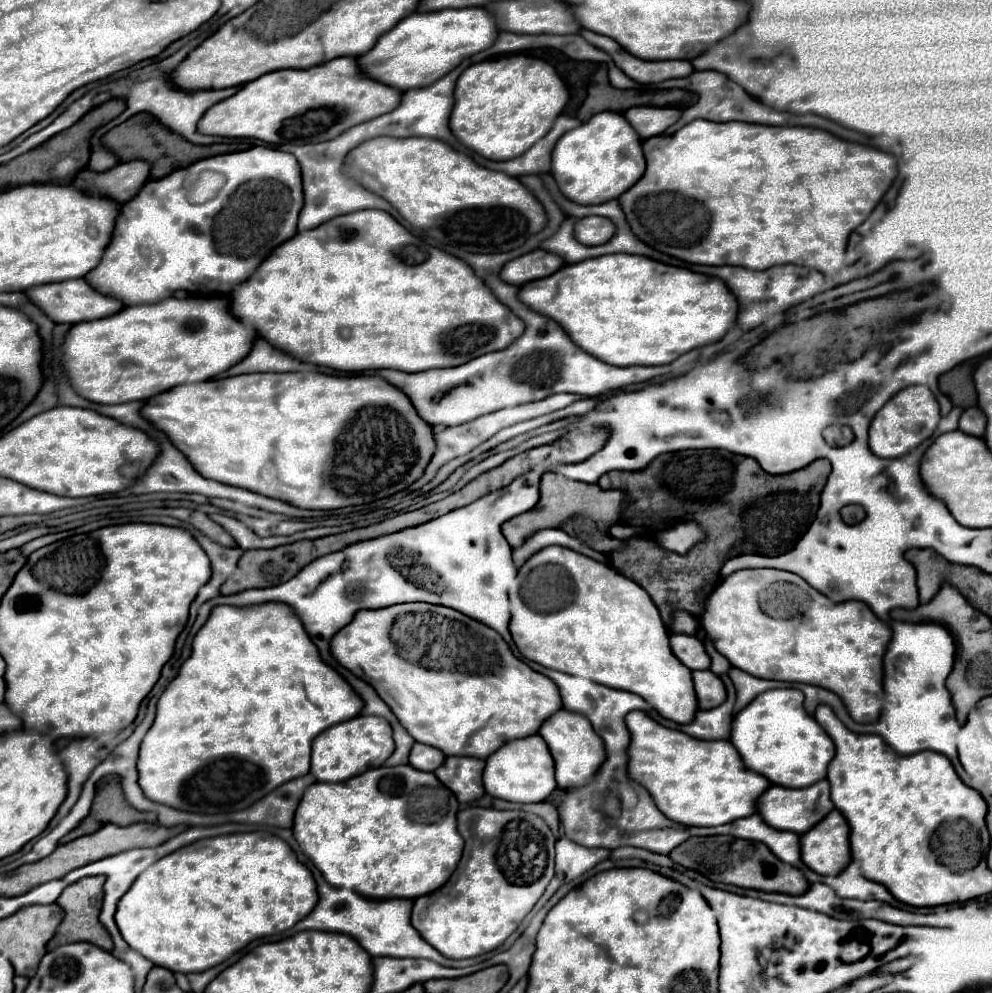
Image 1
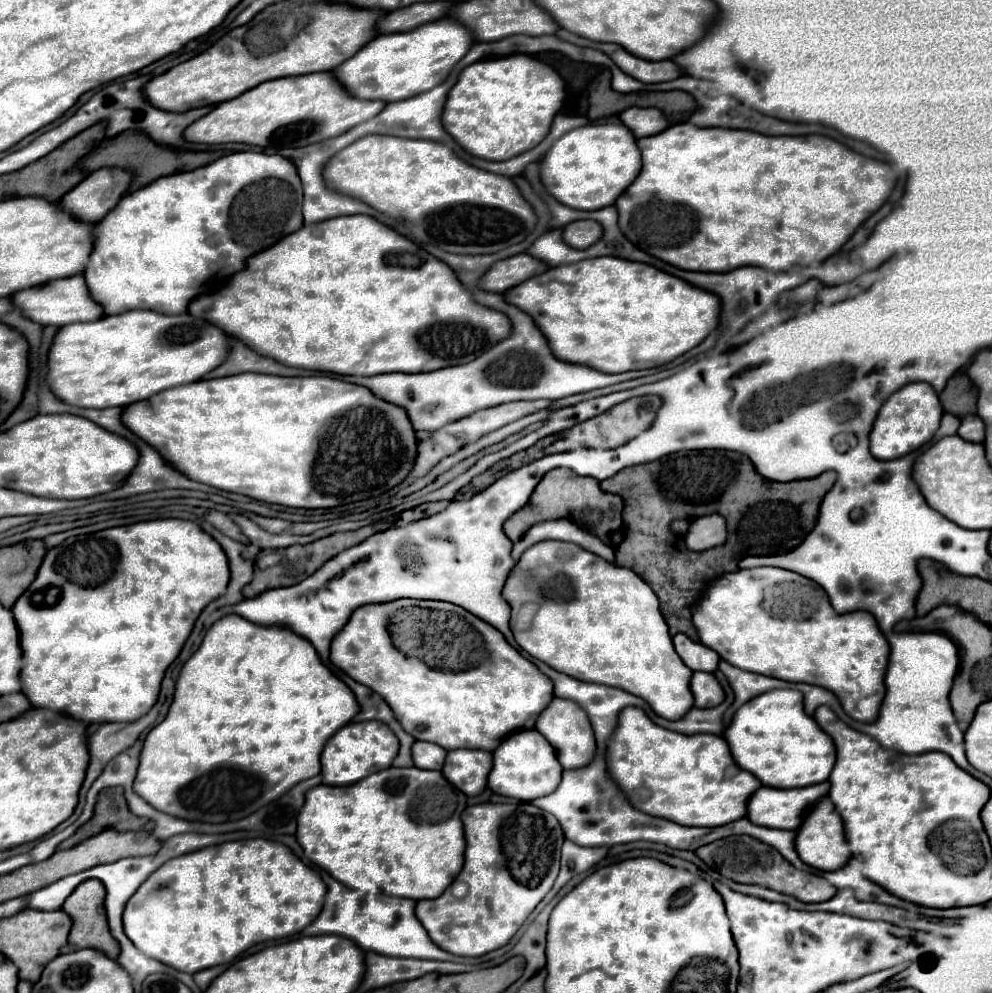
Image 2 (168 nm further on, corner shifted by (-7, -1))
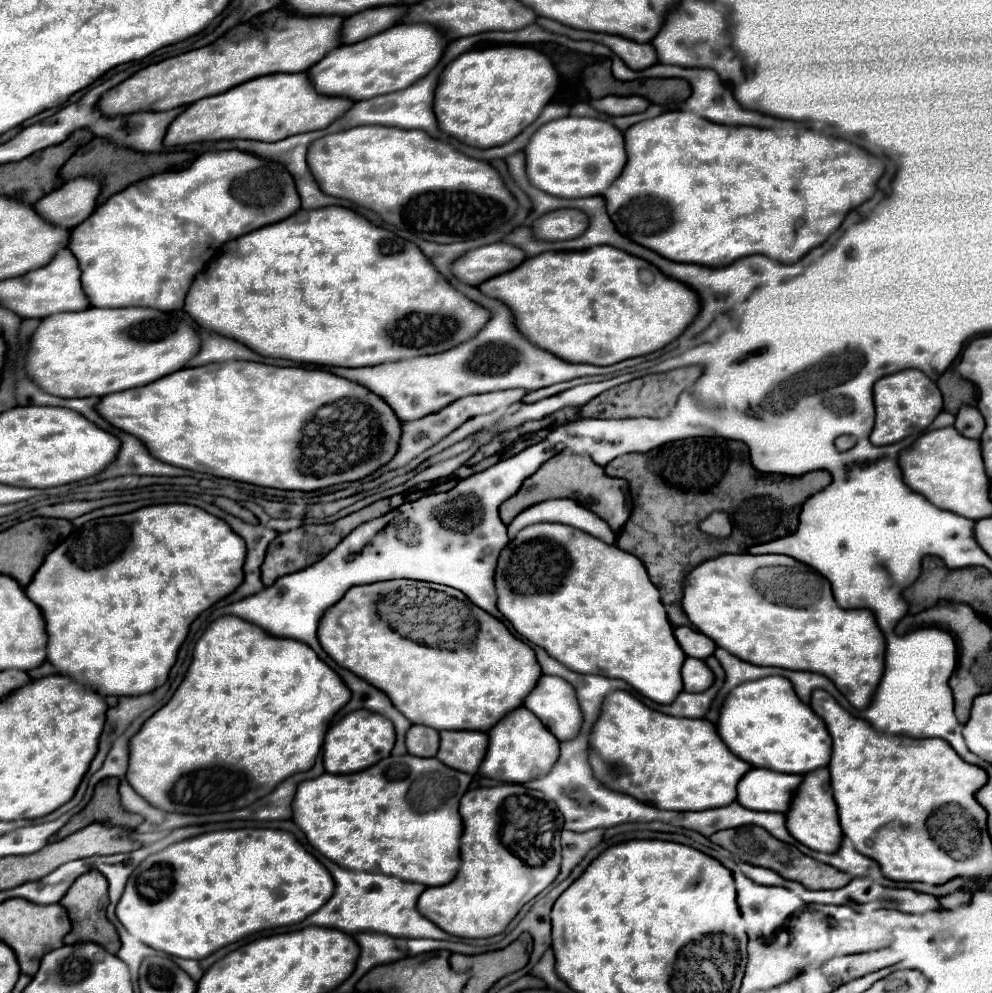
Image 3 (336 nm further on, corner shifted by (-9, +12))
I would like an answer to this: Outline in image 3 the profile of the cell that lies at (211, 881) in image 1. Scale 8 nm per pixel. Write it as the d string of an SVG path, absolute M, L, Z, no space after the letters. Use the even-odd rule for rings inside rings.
M242 828L206 832L148 856L128 878L126 890L116 906L124 928L154 950L202 960L214 950L238 938L266 930L266 926L290 926L316 912L334 892L330 872L286 830Z

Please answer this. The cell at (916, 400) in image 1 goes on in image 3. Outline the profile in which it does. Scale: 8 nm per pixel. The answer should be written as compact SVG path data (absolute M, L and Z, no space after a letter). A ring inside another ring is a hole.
M902 370L880 378L874 384L874 404L876 404L876 424L870 434L874 446L886 446L904 440L910 434L924 432L932 420L942 412L942 394L934 380L930 380L922 370Z

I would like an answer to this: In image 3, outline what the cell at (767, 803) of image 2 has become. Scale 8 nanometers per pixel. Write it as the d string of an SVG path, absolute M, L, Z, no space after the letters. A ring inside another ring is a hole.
M752 768L738 784L738 804L760 812L786 814L804 776L788 776L766 768Z

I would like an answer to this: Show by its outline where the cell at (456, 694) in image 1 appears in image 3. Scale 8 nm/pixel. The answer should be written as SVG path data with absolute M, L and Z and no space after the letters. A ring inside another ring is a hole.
M388 580L388 582L376 582L376 584L368 584L368 586L354 586L346 592L346 596L334 604L332 608L326 610L326 614L322 616L320 620L320 628L318 628L318 640L322 644L322 648L334 658L334 662L342 668L348 668L352 670L356 676L368 680L372 686L380 688L382 692L386 692L392 700L392 704L408 718L412 720L412 724L424 724L424 726L430 726L434 730L480 730L480 732L488 732L494 724L498 724L498 720L502 720L502 716L506 716L506 712L514 710L514 708L520 708L522 706L522 700L526 700L526 696L534 690L534 684L538 684L538 676L542 676L542 668L538 668L538 660L534 656L534 650L524 644L522 640L518 640L516 636L512 636L506 626L496 620L494 616L490 616L488 612L484 612L482 608L474 606L460 590L456 588L448 588L448 586L440 586L440 584L430 584L430 582L418 582L418 580ZM382 606L414 606L414 610L418 610L418 614L442 614L442 640L438 640L436 636L436 642L428 642L428 646L424 644L418 644L410 638L404 638L400 632L392 630L380 616L380 608Z

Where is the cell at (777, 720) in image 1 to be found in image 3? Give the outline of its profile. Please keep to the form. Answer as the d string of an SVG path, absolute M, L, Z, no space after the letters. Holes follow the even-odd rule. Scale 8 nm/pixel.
M766 676L736 686L724 700L716 728L726 746L754 768L804 776L830 762L832 748L826 724L810 712L810 706L796 696L792 682L784 676Z

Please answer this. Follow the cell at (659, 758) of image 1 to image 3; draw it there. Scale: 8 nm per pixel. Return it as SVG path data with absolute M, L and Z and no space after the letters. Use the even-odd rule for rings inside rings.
M616 690L610 692L610 696L606 696L602 714L590 734L588 760L594 770L594 776L600 782L604 782L608 788L630 794L636 800L650 804L654 808L678 810L678 812L710 810L736 802L738 780L750 770L750 764L738 760L738 756L734 756L730 748L722 744L722 738L718 736L716 726L712 722L704 718L690 720L690 718L666 716L662 712L644 706L638 698L634 698L630 692L624 690Z

